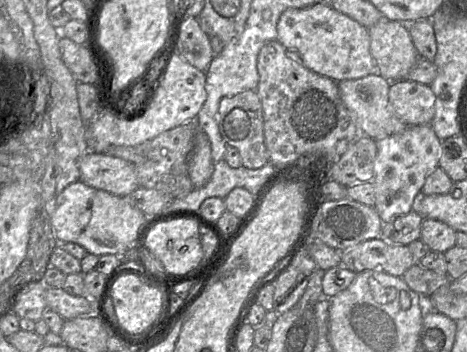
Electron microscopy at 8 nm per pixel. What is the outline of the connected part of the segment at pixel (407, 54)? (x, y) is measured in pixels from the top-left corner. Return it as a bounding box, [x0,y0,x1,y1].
[368,18,419,82]

